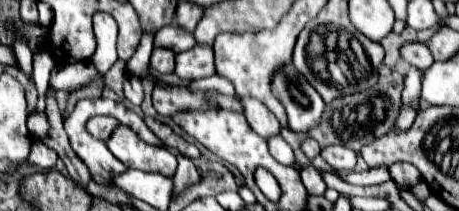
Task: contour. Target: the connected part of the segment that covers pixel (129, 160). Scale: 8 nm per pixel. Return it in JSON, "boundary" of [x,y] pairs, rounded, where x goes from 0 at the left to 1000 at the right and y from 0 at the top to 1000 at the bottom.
{"boundary":[[[259,597],[233,664],[233,701],[277,787],[312,815],[342,815],[377,844],[386,806],[386,749],[368,701],[329,692],[303,664],[277,597]]]}

